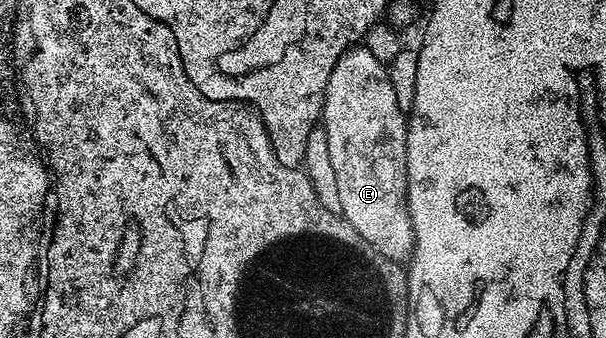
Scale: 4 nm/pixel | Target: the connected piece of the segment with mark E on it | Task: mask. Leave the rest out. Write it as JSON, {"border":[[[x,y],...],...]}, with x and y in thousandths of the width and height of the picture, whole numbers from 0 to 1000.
{"border":[[[602,133],[569,148],[541,225],[528,370],[540,393],[543,470],[554,509],[559,624],[620,746],[663,781],[683,746],[683,678],[670,609],[672,328],[660,320],[639,186],[620,178]]]}

